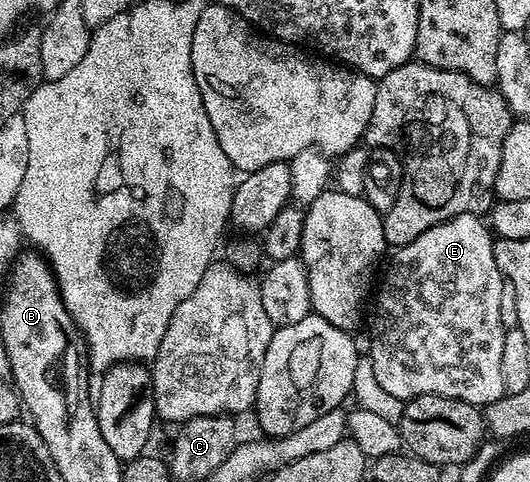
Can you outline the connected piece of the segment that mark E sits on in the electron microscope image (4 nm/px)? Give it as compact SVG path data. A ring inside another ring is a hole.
M461 214L428 228L428 232L420 232L412 244L397 247L389 255L390 263L388 258L386 271L383 274L381 271L373 295L374 319L370 322L368 350L376 381L384 392L403 400L429 394L444 396L464 400L479 408L500 400L506 393L504 376L500 376L500 359L507 332L500 322L504 279L496 264L495 241L489 225L479 215Z

